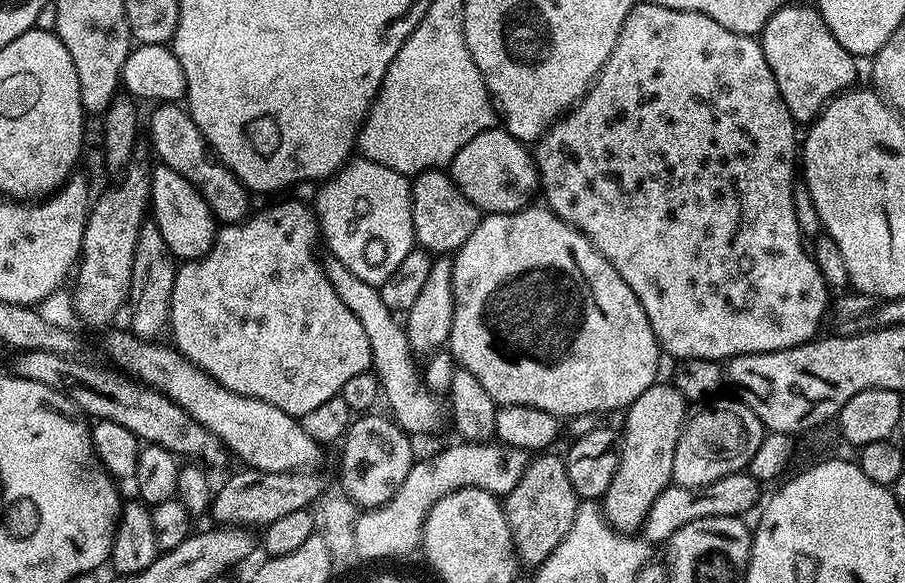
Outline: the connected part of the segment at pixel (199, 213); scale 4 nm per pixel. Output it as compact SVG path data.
M161 162L152 170L150 216L158 226L162 238L166 238L166 246L170 246L177 261L202 259L216 241L218 221L202 194L177 170L170 169Z

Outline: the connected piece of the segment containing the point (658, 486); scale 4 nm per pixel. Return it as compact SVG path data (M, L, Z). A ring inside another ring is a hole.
M657 382L650 385L633 404L628 405L626 409L628 417L624 420L624 428L622 427L618 470L614 474L614 482L610 482L610 490L606 490L606 494L602 497L604 517L617 532L639 533L644 527L646 514L650 514L650 506L654 506L654 498L658 498L658 494L662 494L662 490L666 490L669 484L673 483L674 450L678 446L678 438L684 429L686 419L684 407L686 407L684 395L672 382L668 384Z

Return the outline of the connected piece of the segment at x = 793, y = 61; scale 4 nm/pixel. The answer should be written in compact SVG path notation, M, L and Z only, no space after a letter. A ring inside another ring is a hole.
M788 3L772 15L770 22L766 22L758 39L774 74L774 82L778 82L778 94L782 94L782 102L786 102L797 125L811 124L826 104L857 83L857 57L849 54L838 38L830 34L830 26L826 26L815 7Z

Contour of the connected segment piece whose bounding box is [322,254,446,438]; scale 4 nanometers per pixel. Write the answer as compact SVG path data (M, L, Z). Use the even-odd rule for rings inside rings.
M331 254L325 257L322 263L326 278L330 278L330 286L334 286L338 298L342 298L344 305L350 309L350 314L354 314L354 318L362 322L362 330L366 330L366 336L370 338L372 368L379 380L379 391L383 399L388 399L387 411L391 419L416 438L426 435L427 432L438 431L443 426L444 420L446 424L445 405L441 397L436 396L424 385L424 377L418 364L416 368L417 357L413 353L408 335L404 332L404 325L398 319L397 313L391 312L386 302L382 302L382 294L377 285L362 282L362 278L354 274L354 270L342 266L338 257Z

